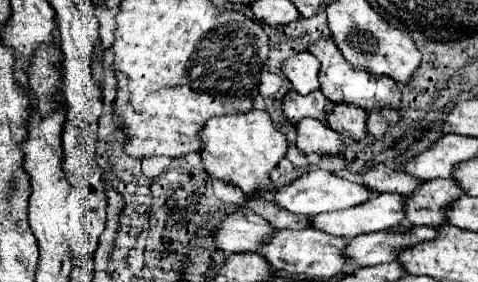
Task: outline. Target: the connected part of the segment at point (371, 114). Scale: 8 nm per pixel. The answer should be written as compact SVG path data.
M368 111L368 133L374 139L382 139L386 129L388 129L388 121L382 117L382 113L380 111Z

